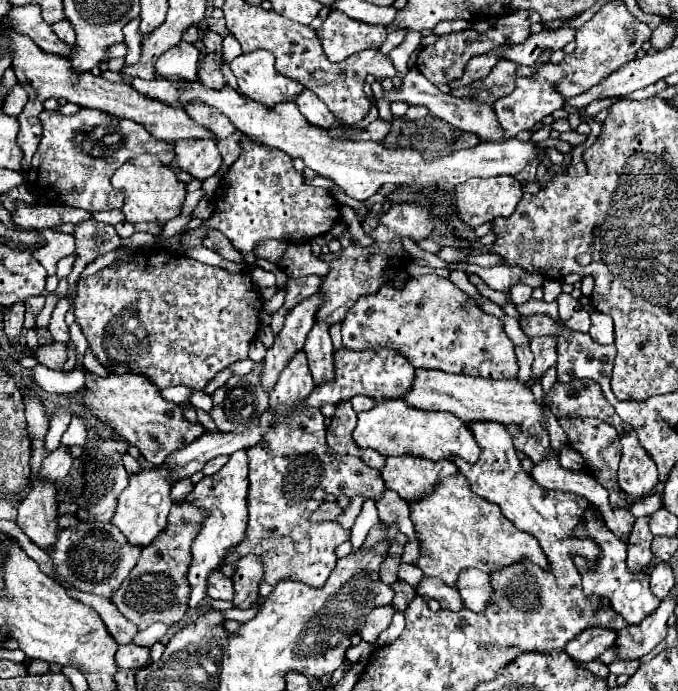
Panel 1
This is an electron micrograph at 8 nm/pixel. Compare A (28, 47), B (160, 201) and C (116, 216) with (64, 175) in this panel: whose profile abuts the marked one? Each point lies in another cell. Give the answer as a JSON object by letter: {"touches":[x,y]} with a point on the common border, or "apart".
{"A":{"touches":[129,119]},"B":{"touches":[120,167]},"C":{"touches":[105,210]}}

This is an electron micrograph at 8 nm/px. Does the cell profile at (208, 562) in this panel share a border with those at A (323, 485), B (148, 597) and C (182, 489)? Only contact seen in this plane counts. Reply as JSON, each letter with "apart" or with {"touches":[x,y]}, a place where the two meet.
{"A":{"touches":[246,502]},"B":{"touches":[190,547]},"C":{"touches":[188,493]}}

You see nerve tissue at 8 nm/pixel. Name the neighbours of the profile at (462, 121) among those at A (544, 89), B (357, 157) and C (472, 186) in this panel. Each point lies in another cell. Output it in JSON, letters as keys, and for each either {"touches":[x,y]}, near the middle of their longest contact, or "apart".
{"A":{"touches":[498,121]},"B":{"touches":[493,140]},"C":"apart"}

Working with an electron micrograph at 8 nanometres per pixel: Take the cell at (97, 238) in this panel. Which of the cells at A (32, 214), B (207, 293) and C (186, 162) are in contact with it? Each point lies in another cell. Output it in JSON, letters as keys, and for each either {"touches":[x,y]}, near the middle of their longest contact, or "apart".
{"A":{"touches":[82,220]},"B":{"touches":[74,288]},"C":"apart"}

